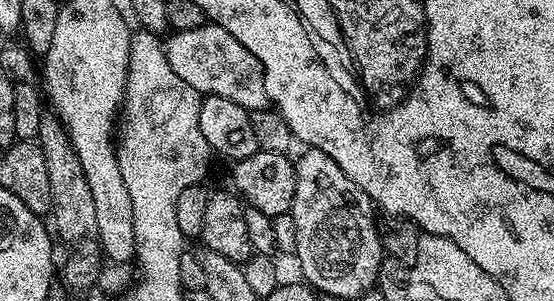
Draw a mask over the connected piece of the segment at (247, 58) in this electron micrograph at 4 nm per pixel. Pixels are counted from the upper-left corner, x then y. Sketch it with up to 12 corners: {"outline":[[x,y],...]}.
{"outline":[[209,21],[164,44],[179,79],[250,113],[268,108],[261,65]]}

